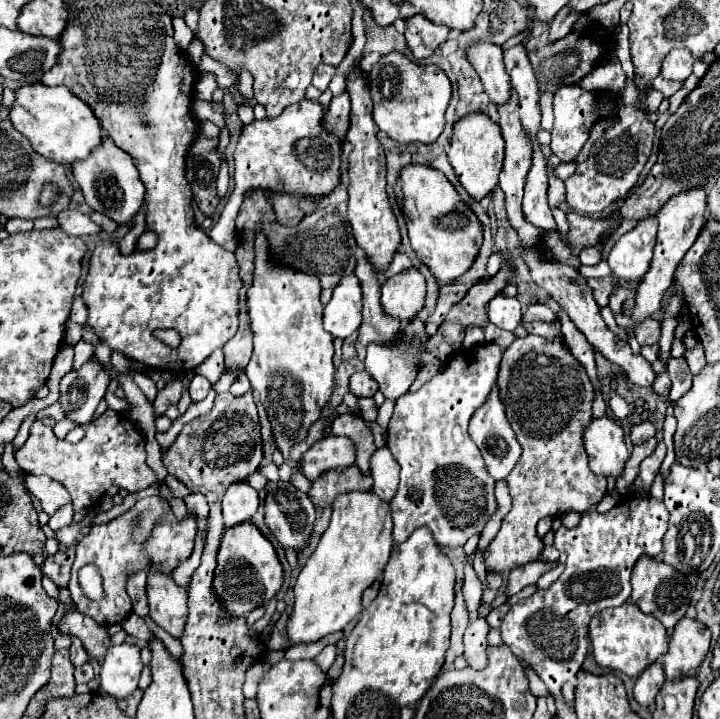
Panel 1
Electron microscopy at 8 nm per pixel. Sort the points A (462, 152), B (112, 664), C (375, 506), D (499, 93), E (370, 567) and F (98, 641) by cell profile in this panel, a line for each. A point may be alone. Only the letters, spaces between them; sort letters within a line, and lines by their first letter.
A
B
C E
D
F

